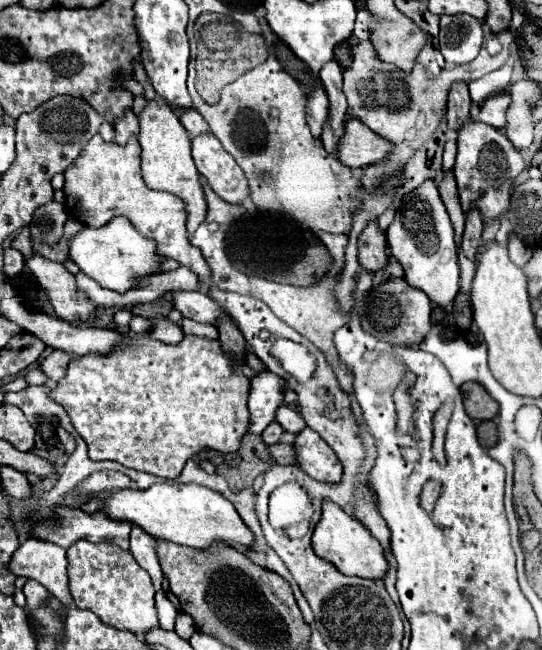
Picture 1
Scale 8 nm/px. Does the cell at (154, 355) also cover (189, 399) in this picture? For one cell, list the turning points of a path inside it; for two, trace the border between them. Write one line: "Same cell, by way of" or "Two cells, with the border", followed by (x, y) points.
Same cell, by way of (171, 363), (172, 382), (180, 396)

